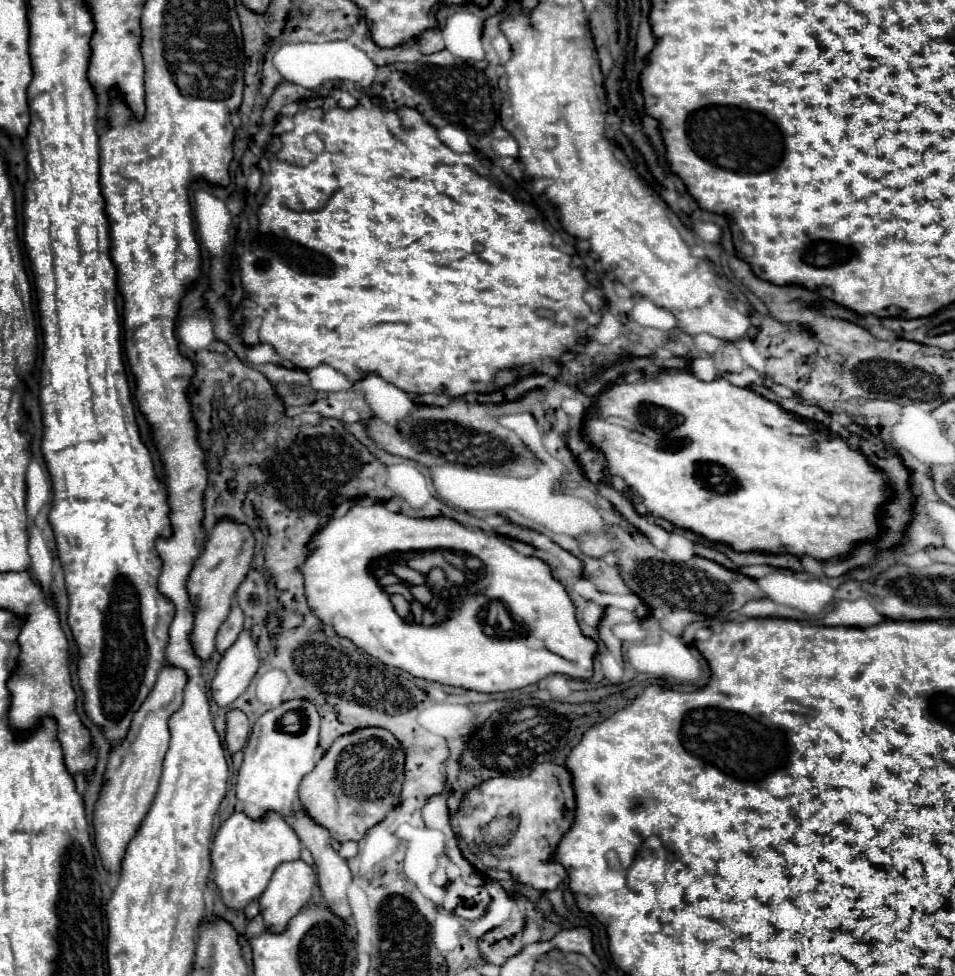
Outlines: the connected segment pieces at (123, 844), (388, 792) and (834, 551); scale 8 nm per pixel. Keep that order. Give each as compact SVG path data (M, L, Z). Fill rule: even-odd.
M166 662L158 674L154 690L144 700L140 710L134 714L124 744L116 746L108 758L104 782L100 786L98 800L94 806L94 830L96 830L96 848L100 852L104 868L110 874L120 874L128 842L138 832L144 816L148 814L148 808L152 806L162 776L162 762L170 742L168 718L180 708L186 684L188 674L182 668Z
M362 728L348 736L340 736L322 756L318 766L304 776L300 784L302 810L340 844L346 840L358 842L400 796L404 780L404 750L400 742L384 728Z
M662 370L654 376L648 376L632 384L626 380L618 380L610 384L604 392L596 396L594 408L596 410L582 422L582 426L590 438L590 446L604 454L606 458L604 470L610 476L620 476L626 482L626 486L636 492L640 502L646 506L648 514L664 518L678 528L700 534L712 542L724 542L732 546L736 552L772 552L772 554L812 556L820 562L846 556L858 542L876 540L878 536L878 512L880 512L880 506L890 498L890 486L888 486L886 476L880 470L876 470L862 452L852 450L844 438L830 436L828 432L812 432L812 426L808 422L792 416L790 412L780 408L776 402L762 398L750 388L738 388L724 378L704 382L704 380L698 380L690 372L668 374L668 370Z

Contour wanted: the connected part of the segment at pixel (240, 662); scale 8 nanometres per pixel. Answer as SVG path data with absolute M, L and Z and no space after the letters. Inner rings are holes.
M242 630L234 646L226 650L216 668L216 676L212 678L210 686L212 700L222 708L230 706L238 696L244 694L258 670L258 664L256 642L250 630Z

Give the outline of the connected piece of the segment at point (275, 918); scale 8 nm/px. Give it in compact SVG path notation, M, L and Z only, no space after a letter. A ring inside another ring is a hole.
M294 860L294 862L288 862L288 864L280 864L280 868L276 868L268 888L264 890L264 894L258 900L260 914L264 918L266 930L270 930L270 932L284 932L284 928L288 926L288 920L292 916L296 916L296 912L300 912L310 902L314 884L316 884L316 872L306 862Z

